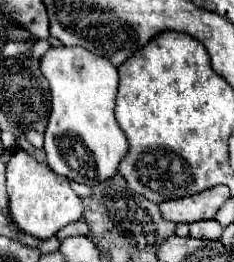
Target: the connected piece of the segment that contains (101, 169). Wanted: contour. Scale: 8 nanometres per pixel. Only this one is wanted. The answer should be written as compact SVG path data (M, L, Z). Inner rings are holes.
M52 46L40 58L40 72L48 80L50 96L52 96L52 112L50 112L46 134L44 134L44 150L46 150L48 166L56 174L72 178L82 184L104 182L106 178L114 176L122 156L128 150L128 140L114 118L118 70L110 66L106 58L94 56L88 50L82 50L80 46Z

